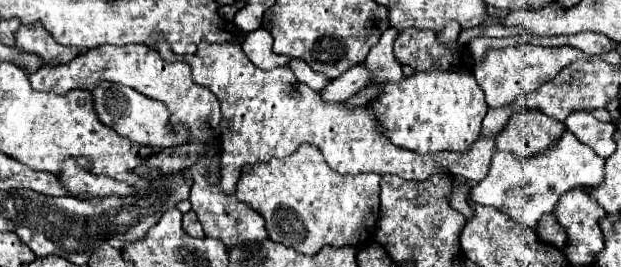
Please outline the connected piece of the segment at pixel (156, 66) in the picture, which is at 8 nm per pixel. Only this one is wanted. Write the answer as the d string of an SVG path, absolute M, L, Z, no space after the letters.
M145 45L95 47L67 65L41 67L39 71L29 75L31 87L37 91L53 91L57 87L57 81L61 79L73 79L73 89L89 89L89 91L99 87L103 81L113 81L113 83L133 87L145 97L153 97L155 101L165 103L171 111L171 121L175 125L177 123L185 125L191 131L191 141L205 143L213 139L213 133L219 133L219 129L213 129L213 127L219 127L221 123L221 111L219 111L217 97L207 87L201 87L191 79L191 69L187 63L181 63L181 61L169 63L161 59L157 51L147 49Z

